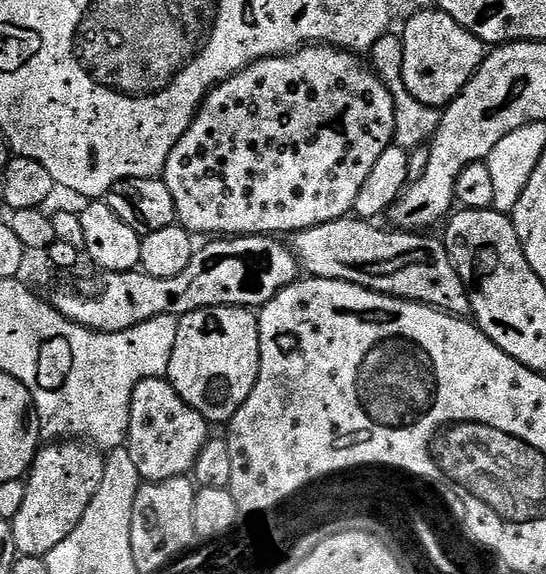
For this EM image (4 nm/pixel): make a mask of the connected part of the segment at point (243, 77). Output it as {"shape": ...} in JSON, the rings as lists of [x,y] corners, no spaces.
{"shape":[[[309,45],[287,55],[275,55],[269,59],[259,59],[250,66],[244,67],[237,75],[222,81],[205,97],[200,112],[194,117],[190,129],[174,145],[170,157],[164,166],[162,176],[166,189],[170,189],[170,197],[174,197],[176,217],[179,226],[193,236],[204,237],[239,237],[241,235],[271,235],[279,236],[279,231],[295,233],[305,231],[318,225],[326,225],[335,219],[345,218],[355,208],[358,193],[362,185],[366,185],[366,177],[370,177],[370,169],[386,148],[393,146],[396,138],[394,125],[394,109],[396,98],[386,89],[379,75],[364,63],[359,54],[351,51],[341,51],[339,47],[327,45]]]}

